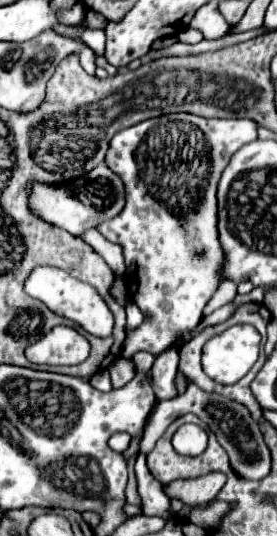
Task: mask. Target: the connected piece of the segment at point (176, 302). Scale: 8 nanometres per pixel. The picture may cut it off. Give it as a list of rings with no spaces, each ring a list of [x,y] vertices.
[[[188,112],[166,114],[150,118],[136,126],[118,132],[110,140],[106,152],[106,164],[124,180],[126,186],[126,208],[112,220],[106,220],[98,230],[110,240],[124,248],[126,256],[126,282],[132,300],[144,314],[144,322],[126,332],[124,356],[132,358],[136,352],[150,352],[158,356],[170,348],[180,334],[192,330],[212,294],[222,284],[222,262],[224,252],[218,244],[218,180],[230,162],[230,156],[244,144],[252,142],[258,132],[254,120],[214,120],[202,118]]]

